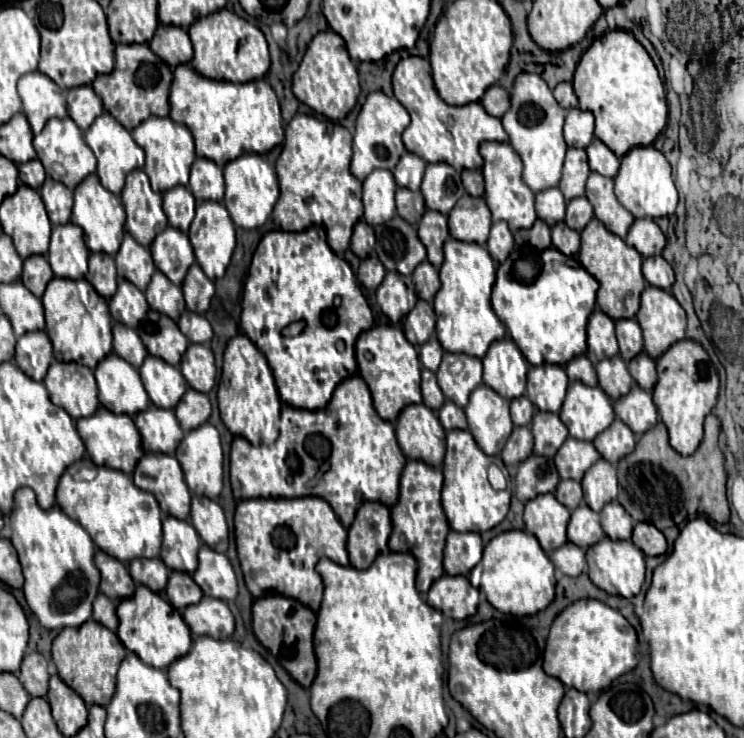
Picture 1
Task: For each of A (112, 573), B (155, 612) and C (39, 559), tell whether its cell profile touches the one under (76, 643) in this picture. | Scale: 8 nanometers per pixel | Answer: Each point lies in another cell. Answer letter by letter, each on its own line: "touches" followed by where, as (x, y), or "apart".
A: apart
B: touches (121, 642)
C: touches (73, 626)

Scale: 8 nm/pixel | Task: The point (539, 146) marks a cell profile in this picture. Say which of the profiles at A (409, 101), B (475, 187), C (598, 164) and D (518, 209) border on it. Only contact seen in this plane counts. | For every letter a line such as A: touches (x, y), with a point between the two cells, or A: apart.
A: touches (504, 130)
B: apart
C: apart
D: touches (522, 167)

